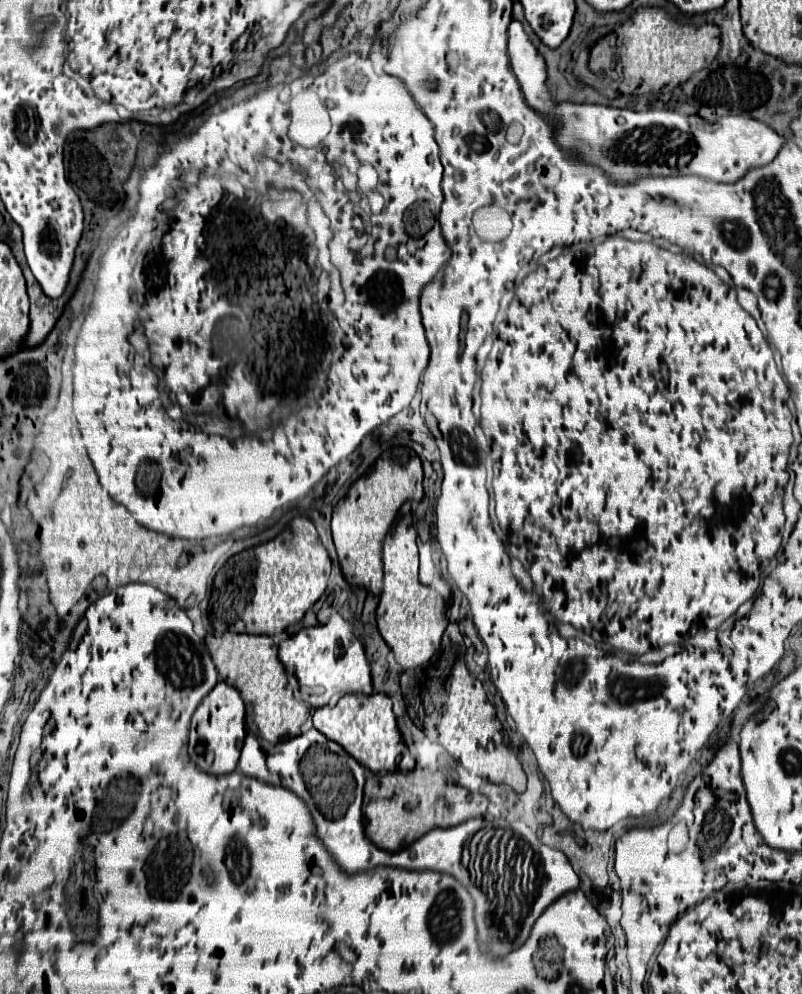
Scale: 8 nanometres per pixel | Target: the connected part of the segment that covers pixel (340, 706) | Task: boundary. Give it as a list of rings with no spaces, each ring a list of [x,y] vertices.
[[[343,695],[335,707],[317,709],[313,713],[313,725],[317,731],[327,735],[327,739],[345,747],[351,757],[355,757],[373,773],[397,769],[403,745],[401,735],[395,727],[395,715],[391,711],[391,701],[387,699],[387,695]]]

